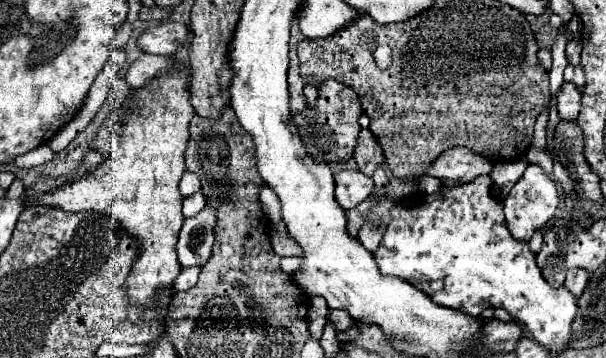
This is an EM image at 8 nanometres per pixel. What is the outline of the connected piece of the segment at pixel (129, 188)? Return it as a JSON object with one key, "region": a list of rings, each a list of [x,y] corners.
{"region":[[[176,65],[170,75],[156,77],[136,89],[140,91],[140,111],[124,119],[116,153],[112,153],[112,157],[94,173],[64,185],[38,201],[38,205],[60,207],[64,211],[94,211],[118,219],[138,247],[136,263],[126,277],[126,295],[132,305],[146,309],[158,307],[158,291],[172,291],[174,281],[182,271],[176,255],[176,243],[184,221],[184,197],[180,195],[178,183],[184,173],[184,151],[190,139],[188,125],[194,117],[188,85],[186,73],[180,65]]]}

